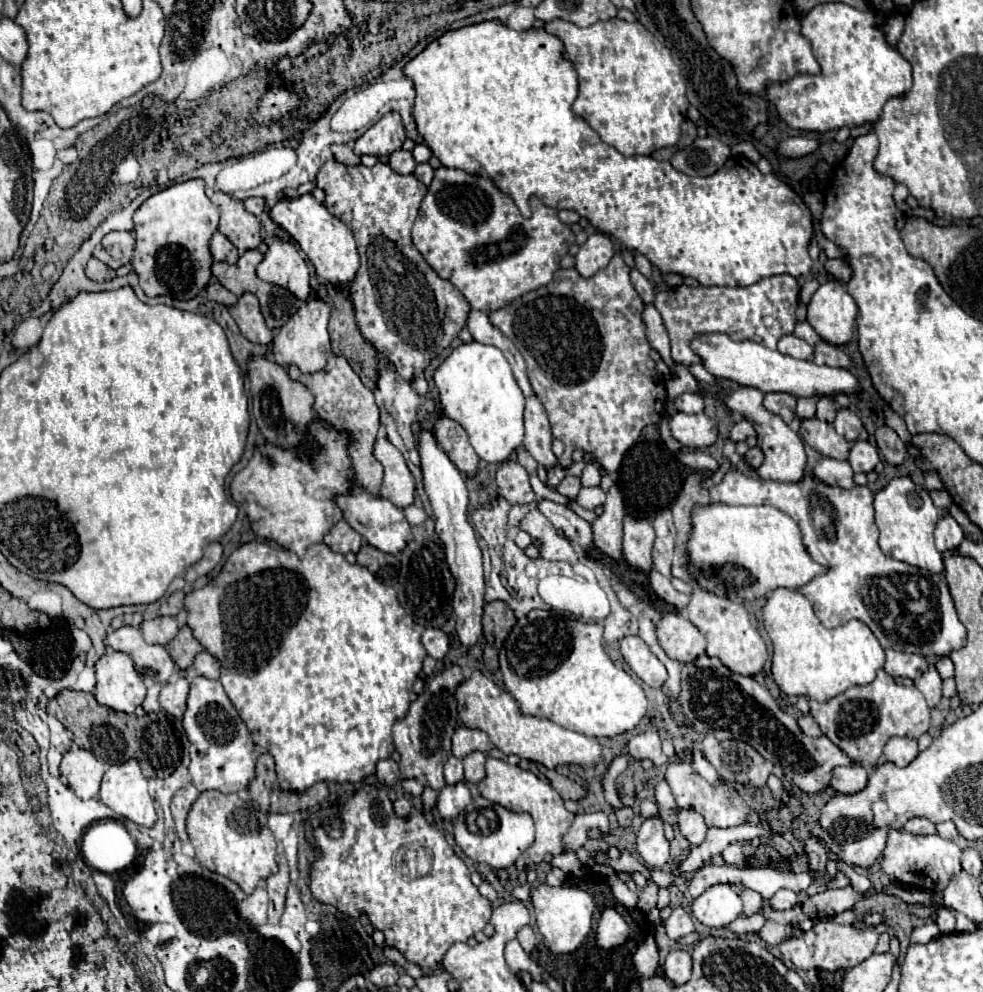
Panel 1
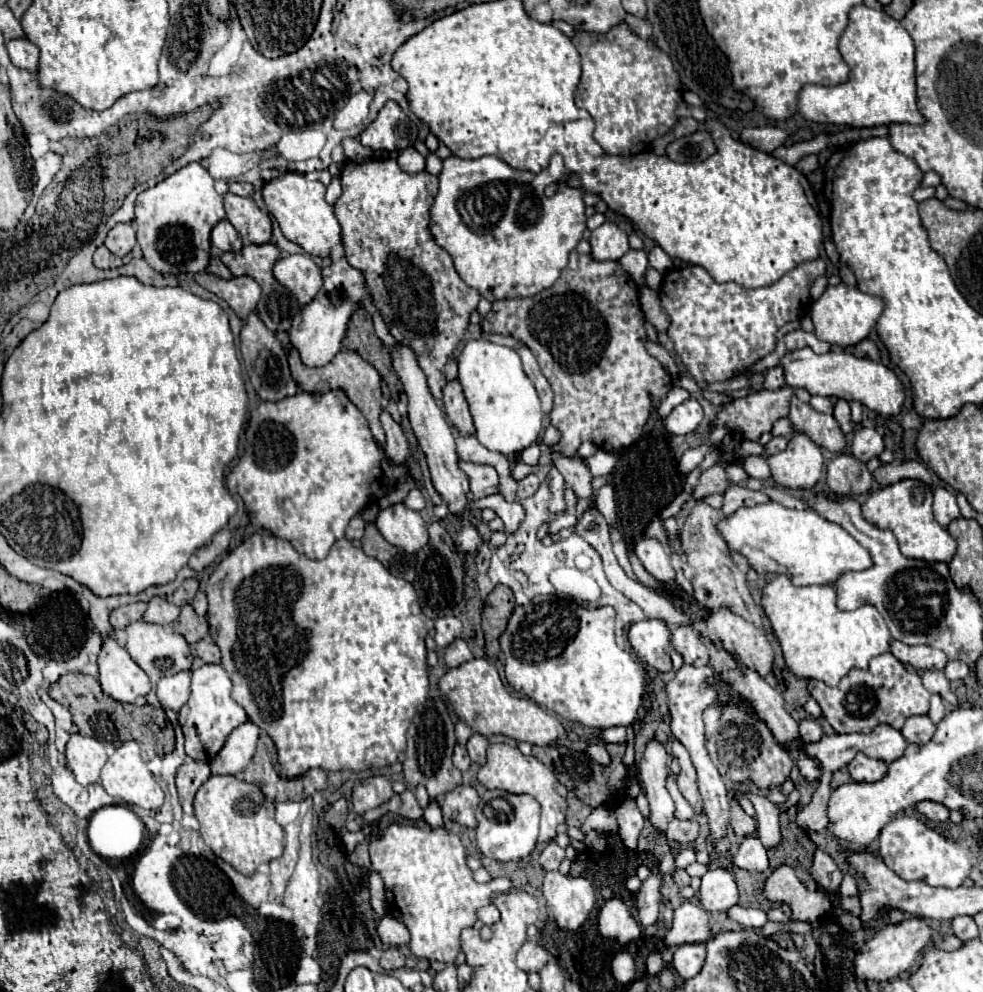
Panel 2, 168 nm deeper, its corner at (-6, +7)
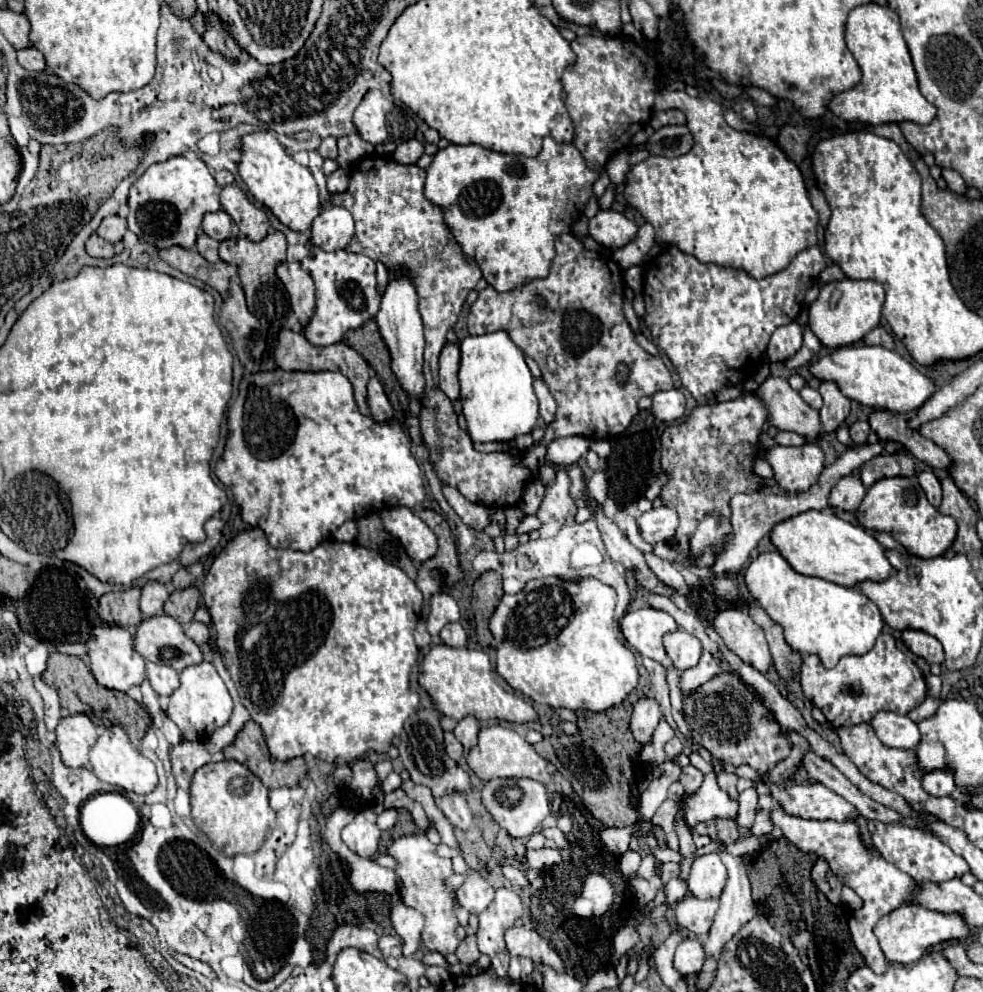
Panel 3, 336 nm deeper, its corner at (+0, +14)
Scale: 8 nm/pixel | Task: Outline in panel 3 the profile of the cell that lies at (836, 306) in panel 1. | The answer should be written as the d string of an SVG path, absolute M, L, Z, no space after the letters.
M850 280L828 282L820 290L818 298L808 306L808 324L818 340L828 348L840 348L864 338L866 332L880 324L880 310L884 304L884 288L874 280Z

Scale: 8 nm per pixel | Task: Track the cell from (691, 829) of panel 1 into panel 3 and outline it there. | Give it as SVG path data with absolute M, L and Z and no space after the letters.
M674 736L674 738L670 738L668 742L666 742L666 756L668 758L676 758L678 754L682 754L682 748L684 748L684 744L682 744L682 740L678 738L678 736Z

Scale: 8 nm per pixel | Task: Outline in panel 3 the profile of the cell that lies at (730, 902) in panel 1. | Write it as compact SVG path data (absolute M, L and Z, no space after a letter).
M706 854L694 860L688 876L688 888L696 898L718 900L724 886L726 886L726 866L722 864L718 854Z

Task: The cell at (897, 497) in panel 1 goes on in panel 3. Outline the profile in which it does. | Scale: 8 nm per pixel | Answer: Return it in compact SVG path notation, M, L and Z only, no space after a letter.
M882 478L868 488L862 504L856 510L856 518L864 528L890 534L900 542L910 556L918 558L936 558L942 556L956 538L956 520L952 516L940 514L920 490L918 478Z

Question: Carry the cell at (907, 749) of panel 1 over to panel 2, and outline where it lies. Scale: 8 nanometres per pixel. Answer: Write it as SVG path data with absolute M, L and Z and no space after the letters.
M914 715L902 727L902 733L908 739L908 743L916 743L916 745L924 745L926 741L930 741L934 731L936 725L930 721L928 715Z

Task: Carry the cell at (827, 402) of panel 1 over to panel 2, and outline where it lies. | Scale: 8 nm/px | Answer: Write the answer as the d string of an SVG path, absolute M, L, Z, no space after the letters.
M812 397L812 399L810 399L810 405L812 405L816 411L826 413L826 415L830 415L830 413L834 411L834 399L830 399L830 397Z

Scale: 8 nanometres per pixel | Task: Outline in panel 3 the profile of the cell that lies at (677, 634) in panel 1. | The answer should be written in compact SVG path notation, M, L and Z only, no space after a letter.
M684 630L668 632L664 636L664 648L666 648L666 654L670 656L672 664L678 670L686 670L686 668L696 666L700 660L700 654L702 654L700 640Z

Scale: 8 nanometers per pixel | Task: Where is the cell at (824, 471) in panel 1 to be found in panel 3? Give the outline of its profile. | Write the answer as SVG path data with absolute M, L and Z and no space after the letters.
M848 474L848 476L844 476L836 482L836 486L830 492L828 502L836 508L856 512L856 508L860 506L864 494L866 494L866 488L864 488L862 480L856 474Z

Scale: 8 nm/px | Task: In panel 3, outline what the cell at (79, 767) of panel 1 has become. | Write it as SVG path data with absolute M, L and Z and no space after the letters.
M84 714L66 716L60 720L56 734L56 746L62 754L62 762L70 768L90 768L88 754L98 738L98 730L90 718Z

